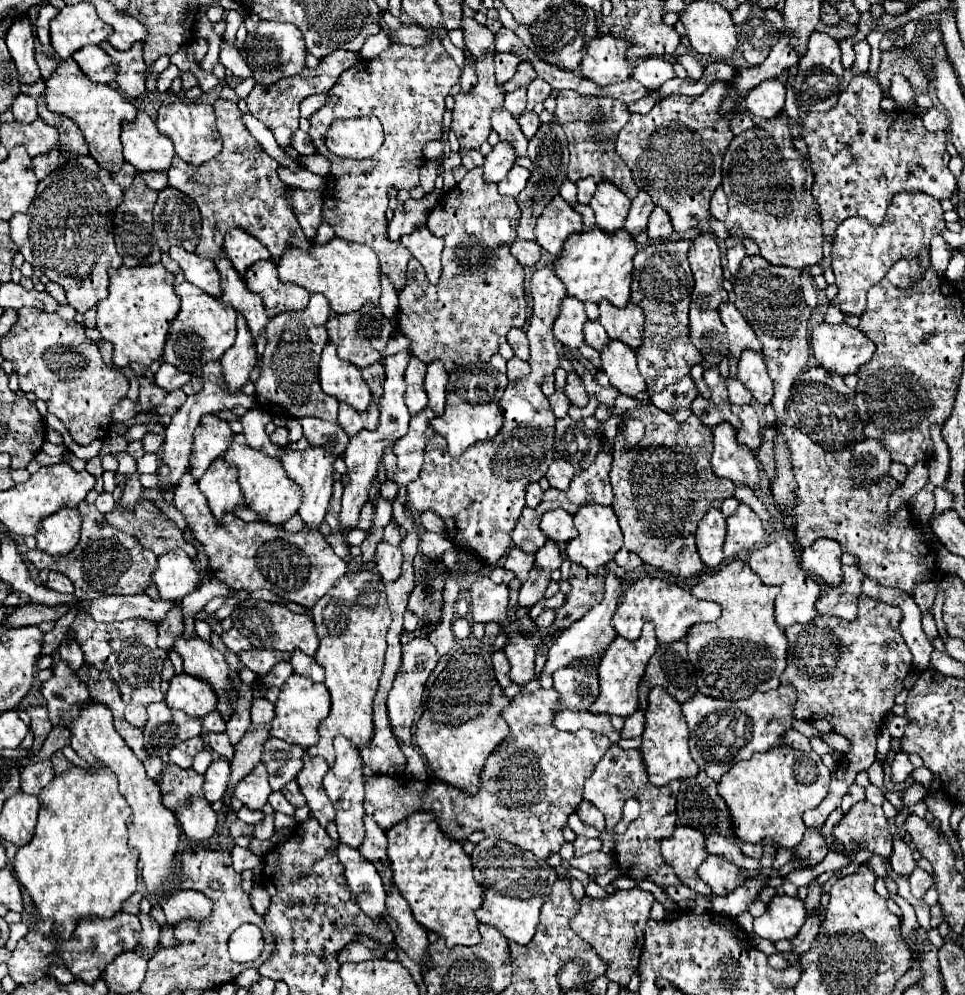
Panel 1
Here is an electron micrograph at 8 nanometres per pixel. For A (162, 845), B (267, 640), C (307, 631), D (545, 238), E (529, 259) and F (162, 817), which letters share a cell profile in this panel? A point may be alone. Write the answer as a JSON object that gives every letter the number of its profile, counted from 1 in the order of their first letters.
{"A":1,"B":2,"C":2,"D":3,"E":4,"F":1}

